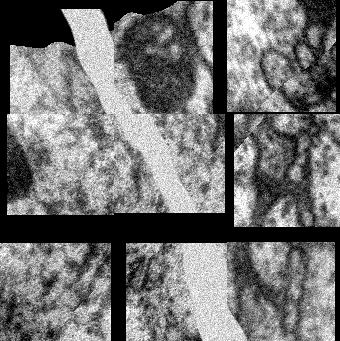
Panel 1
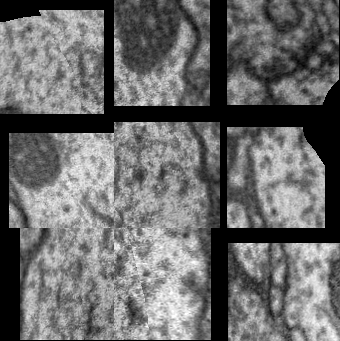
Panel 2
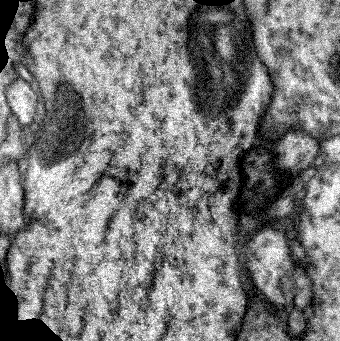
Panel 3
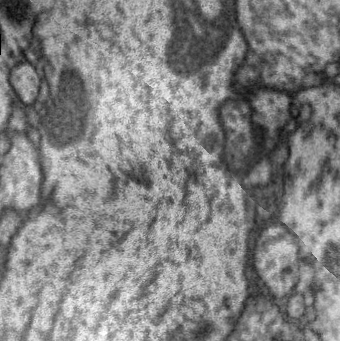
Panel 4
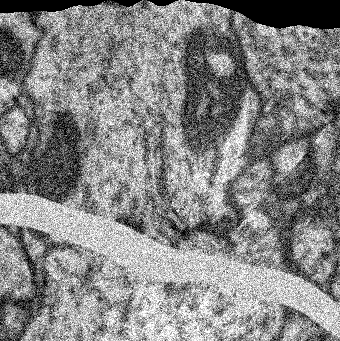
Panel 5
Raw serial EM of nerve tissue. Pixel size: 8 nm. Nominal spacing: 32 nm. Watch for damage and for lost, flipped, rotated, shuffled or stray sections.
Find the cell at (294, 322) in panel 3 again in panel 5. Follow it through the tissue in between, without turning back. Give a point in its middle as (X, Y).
(339, 288)

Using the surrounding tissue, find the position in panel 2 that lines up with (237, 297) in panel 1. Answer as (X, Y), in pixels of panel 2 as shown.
(205, 268)

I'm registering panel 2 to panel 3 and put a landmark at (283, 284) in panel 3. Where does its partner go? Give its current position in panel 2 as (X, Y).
(262, 260)

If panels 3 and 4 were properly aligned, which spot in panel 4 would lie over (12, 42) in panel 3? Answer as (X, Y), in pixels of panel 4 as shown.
(20, 26)

